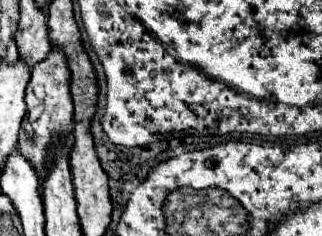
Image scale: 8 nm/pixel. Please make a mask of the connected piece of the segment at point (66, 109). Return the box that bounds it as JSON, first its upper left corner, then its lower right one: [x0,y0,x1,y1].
[19,47,73,179]

